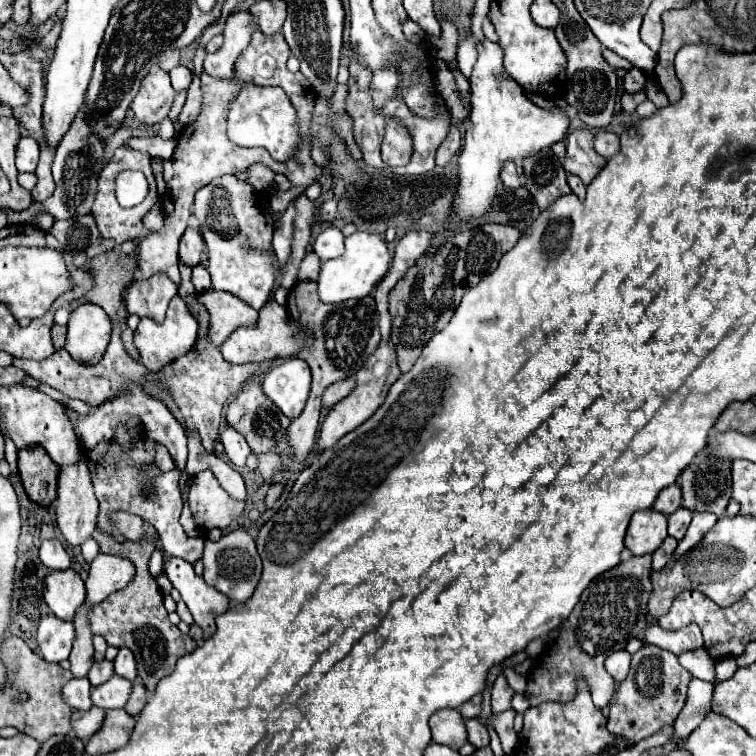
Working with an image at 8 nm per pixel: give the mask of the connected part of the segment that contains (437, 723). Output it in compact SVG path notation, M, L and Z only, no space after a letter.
M451 708L437 710L429 718L429 726L431 726L433 742L437 744L445 744L453 750L459 750L467 742L467 730L459 710L451 710Z

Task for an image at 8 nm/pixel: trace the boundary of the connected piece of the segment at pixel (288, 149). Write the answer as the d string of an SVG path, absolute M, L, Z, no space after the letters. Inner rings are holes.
M243 84L229 102L229 114L227 114L227 138L235 142L237 146L261 146L269 150L271 156L277 160L287 160L293 156L301 136L297 132L297 116L295 108L291 106L287 94L281 88L275 86L255 86L255 84Z

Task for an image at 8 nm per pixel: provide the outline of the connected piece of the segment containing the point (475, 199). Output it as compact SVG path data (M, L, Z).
M477 42L477 54L477 64L469 78L471 120L467 124L463 150L459 154L459 188L457 198L453 200L455 218L445 224L445 230L485 214L495 198L503 162L529 156L541 148L549 148L567 136L571 124L563 108L541 108L533 104L511 76L503 76L503 48L497 42Z

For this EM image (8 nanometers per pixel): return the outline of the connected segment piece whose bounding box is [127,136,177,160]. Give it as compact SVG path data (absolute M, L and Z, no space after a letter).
M157 136L157 138L131 138L127 144L131 144L133 148L137 148L141 152L147 152L151 156L161 156L167 160L174 152L177 139L164 140L161 136Z

